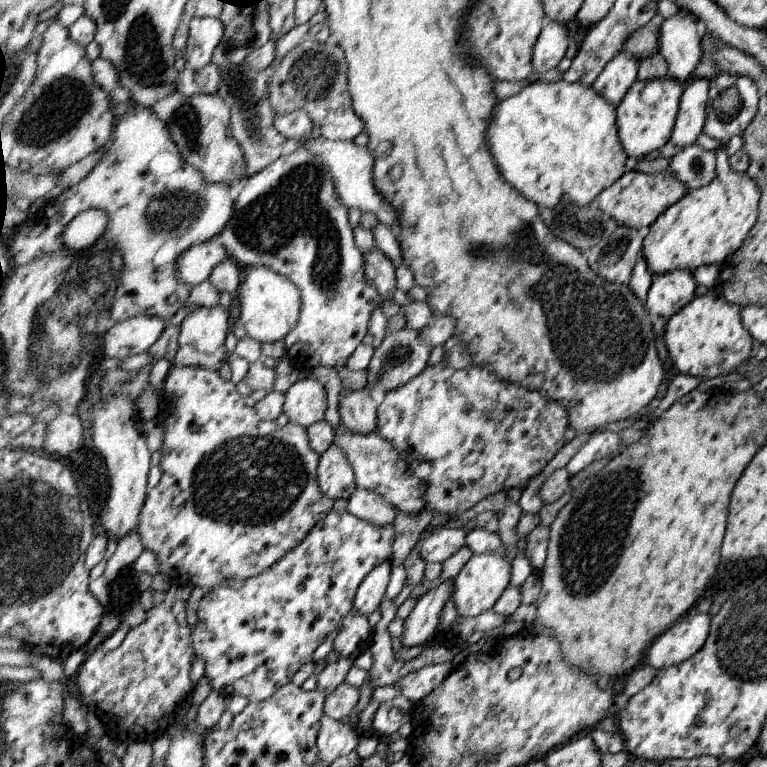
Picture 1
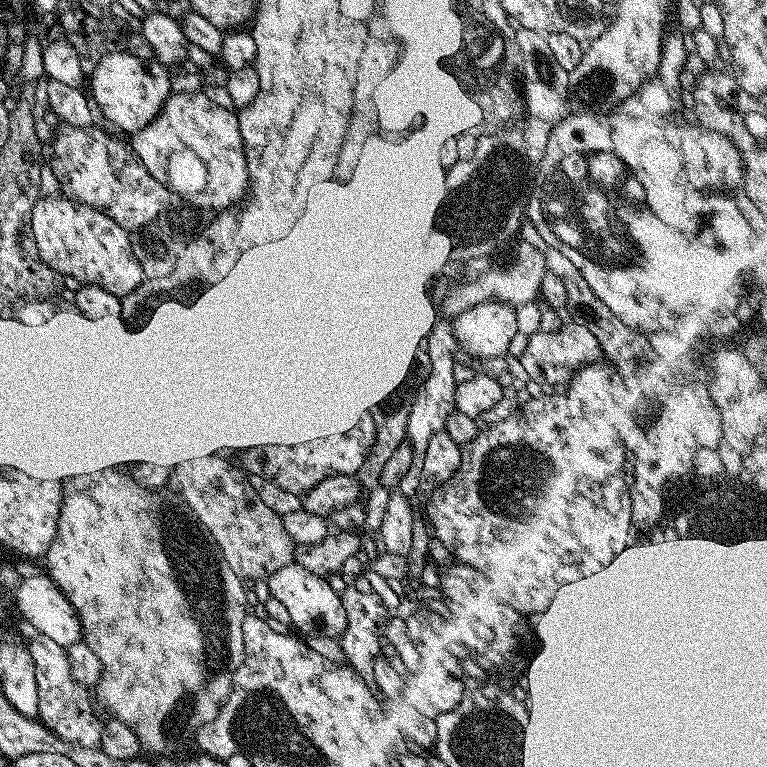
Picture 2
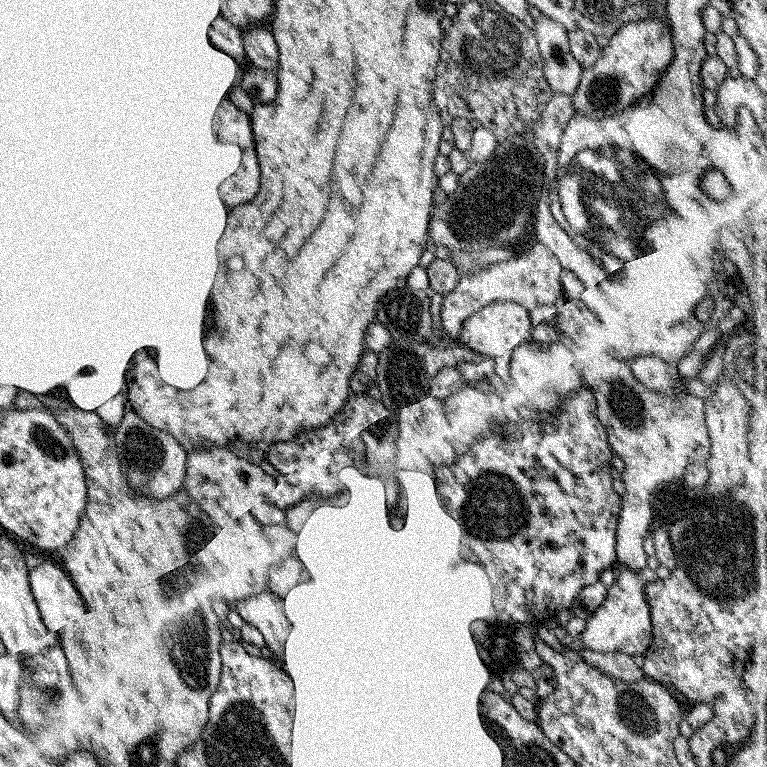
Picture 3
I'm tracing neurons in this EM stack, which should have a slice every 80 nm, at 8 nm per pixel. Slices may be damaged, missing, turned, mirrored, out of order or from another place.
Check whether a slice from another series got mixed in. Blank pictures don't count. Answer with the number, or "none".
none

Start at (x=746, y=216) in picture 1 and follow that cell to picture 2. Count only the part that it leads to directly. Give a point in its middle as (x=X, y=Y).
(x=71, y=240)

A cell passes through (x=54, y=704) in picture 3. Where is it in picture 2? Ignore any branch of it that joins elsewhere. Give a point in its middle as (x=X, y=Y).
(x=82, y=667)

